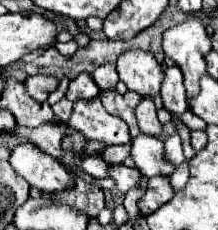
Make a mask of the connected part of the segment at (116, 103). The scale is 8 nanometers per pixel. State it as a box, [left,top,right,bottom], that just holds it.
[100,91,142,139]

